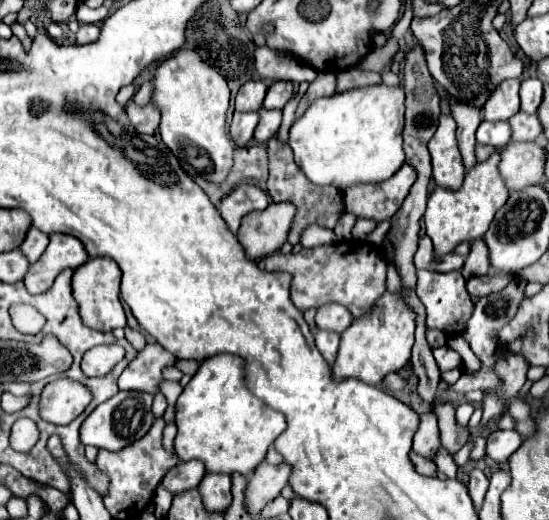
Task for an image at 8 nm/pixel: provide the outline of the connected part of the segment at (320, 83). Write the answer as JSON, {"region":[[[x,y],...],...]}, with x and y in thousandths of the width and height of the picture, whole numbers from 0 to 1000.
{"region":[[[579,138],[579,150],[565,162],[561,177],[546,188],[543,212],[539,212],[539,227],[546,227],[557,208],[583,185],[605,185],[608,181],[608,165],[612,165],[612,146],[605,138]]]}

